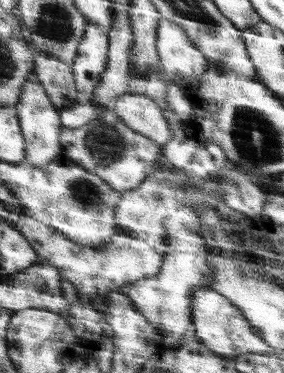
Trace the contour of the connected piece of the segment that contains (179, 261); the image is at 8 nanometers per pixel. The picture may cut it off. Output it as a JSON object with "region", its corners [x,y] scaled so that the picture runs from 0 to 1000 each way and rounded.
{"region":[[[599,676],[577,684],[556,737],[430,764],[423,777],[461,799],[461,815],[479,834],[507,845],[546,882],[549,903],[563,903],[563,925],[585,936],[620,936],[641,920],[634,903],[662,903],[676,871],[680,780],[694,769],[746,772],[743,759],[750,759],[750,716],[725,684]]]}

